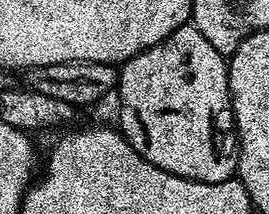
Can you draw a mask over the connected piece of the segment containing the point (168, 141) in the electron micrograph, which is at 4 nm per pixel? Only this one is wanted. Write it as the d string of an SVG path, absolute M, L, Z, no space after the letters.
M191 24L182 25L174 34L145 52L125 60L118 68L120 90L119 131L154 167L198 182L222 182L237 175L240 142L232 116L232 94L228 90L228 60Z

